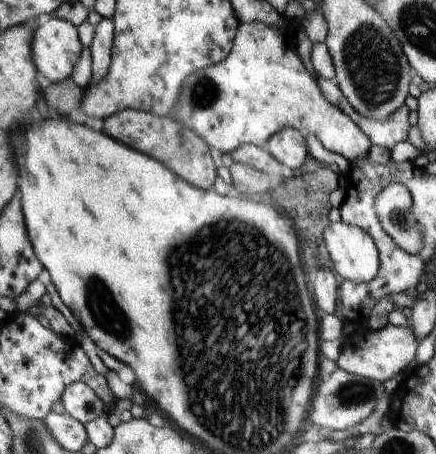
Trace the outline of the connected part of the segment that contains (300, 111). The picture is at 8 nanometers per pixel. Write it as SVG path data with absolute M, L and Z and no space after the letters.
M258 22L239 24L228 57L184 79L184 95L180 93L172 109L173 118L201 137L212 150L222 153L230 153L246 144L264 148L280 129L294 128L301 134L312 133L328 151L346 157L351 163L366 158L372 146L370 140L360 131L351 114L326 101L317 84L318 76L310 75L300 59L287 29L276 30Z

